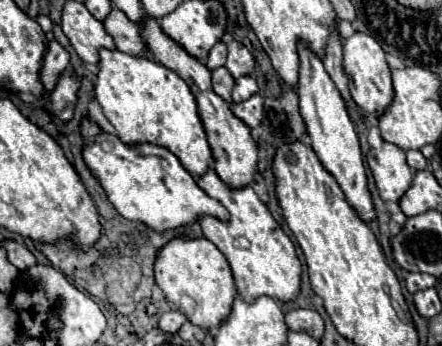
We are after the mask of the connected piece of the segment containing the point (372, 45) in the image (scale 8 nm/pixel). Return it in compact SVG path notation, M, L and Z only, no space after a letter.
M354 33L352 37L348 37L344 41L344 69L350 77L350 93L356 105L364 113L382 117L394 99L394 89L392 89L392 75L386 63L386 55L382 47L376 43L376 39L364 33Z

